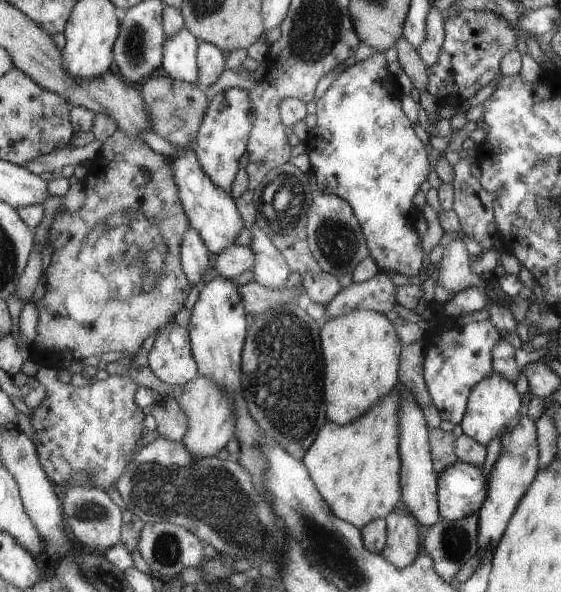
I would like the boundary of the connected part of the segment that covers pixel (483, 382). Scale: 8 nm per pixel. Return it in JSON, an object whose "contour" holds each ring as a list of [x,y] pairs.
{"contour":[[[492,371],[488,377],[483,377],[470,388],[468,403],[465,405],[465,415],[457,429],[485,447],[492,437],[500,435],[504,421],[510,415],[516,415],[518,407],[520,407],[520,395],[516,393],[514,385],[502,374]]]}

